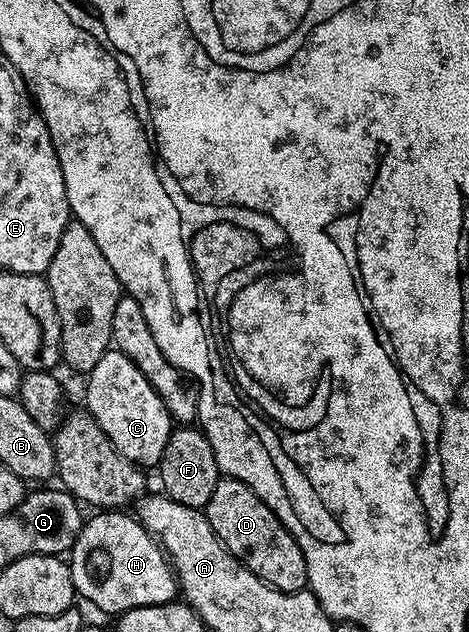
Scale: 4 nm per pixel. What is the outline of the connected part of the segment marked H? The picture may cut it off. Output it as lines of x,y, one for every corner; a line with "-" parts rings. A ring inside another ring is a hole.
101,510
90,520
88,517
67,553
67,563
74,593
80,599
82,596
90,600
101,612
120,614
132,608
167,604
179,592
177,575
157,538
141,525
136,515
121,510

